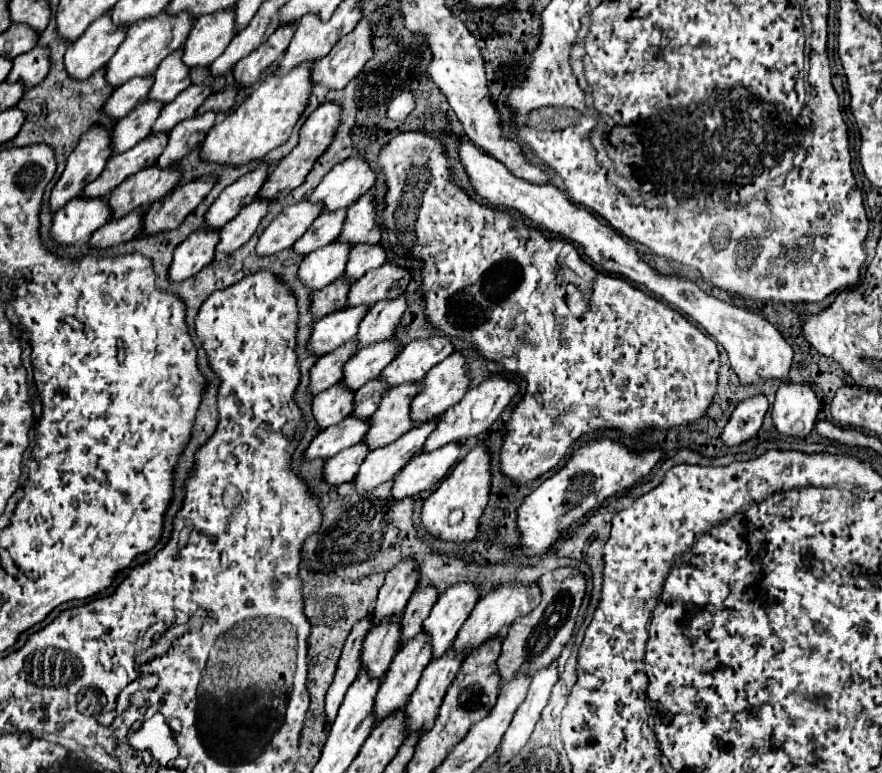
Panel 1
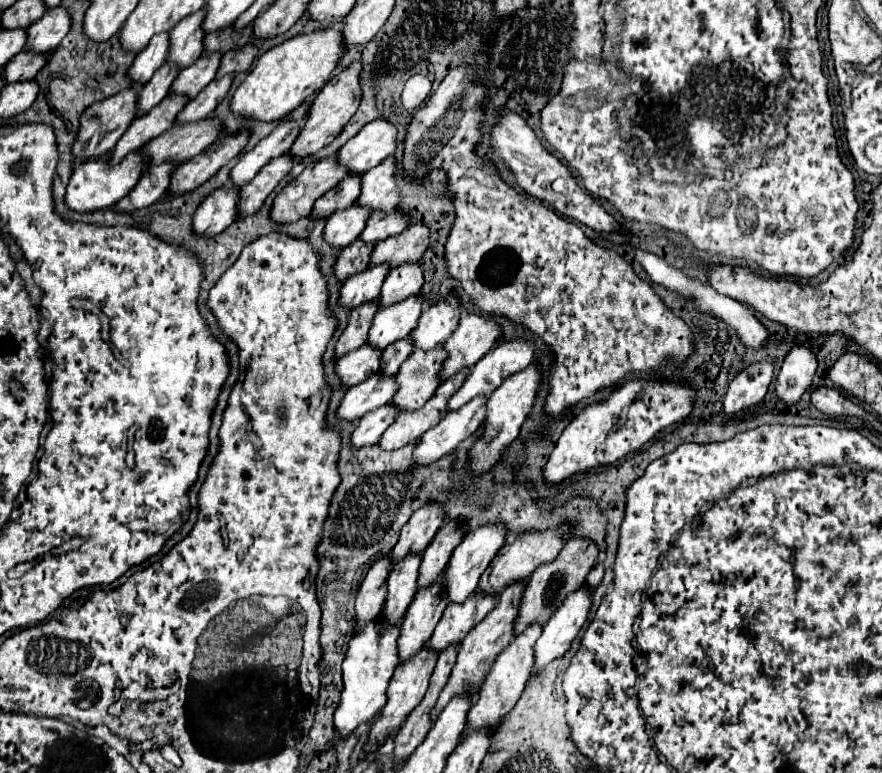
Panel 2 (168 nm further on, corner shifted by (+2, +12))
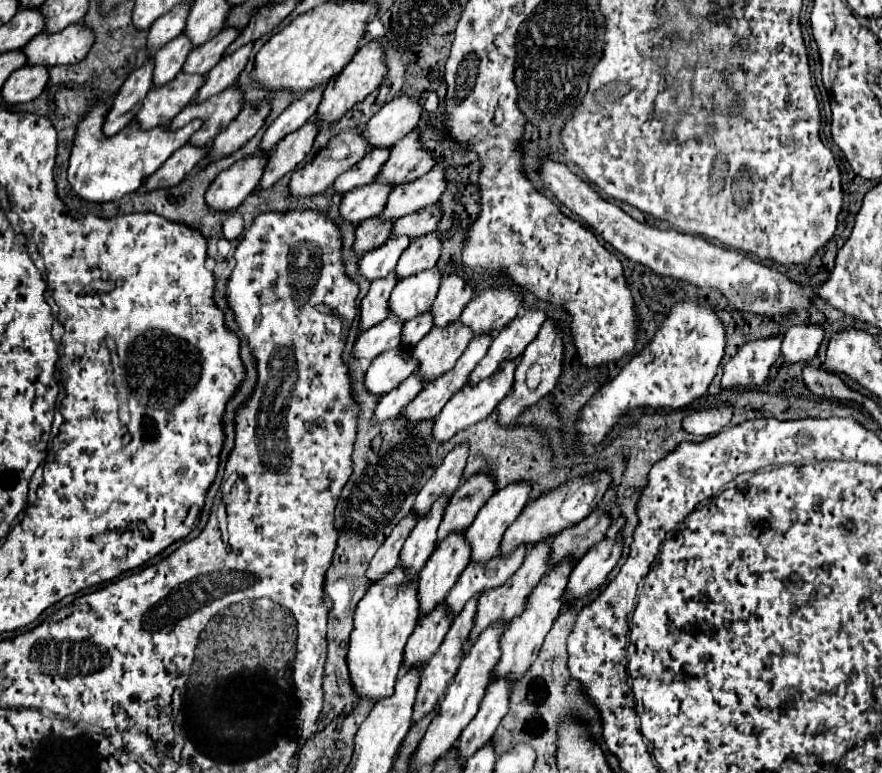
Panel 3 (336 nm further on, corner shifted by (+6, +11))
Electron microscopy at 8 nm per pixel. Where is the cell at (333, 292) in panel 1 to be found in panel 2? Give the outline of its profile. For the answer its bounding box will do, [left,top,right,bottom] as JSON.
[334,240,374,282]

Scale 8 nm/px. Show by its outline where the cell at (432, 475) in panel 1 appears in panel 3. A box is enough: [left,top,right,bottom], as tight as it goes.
[434,361,516,441]

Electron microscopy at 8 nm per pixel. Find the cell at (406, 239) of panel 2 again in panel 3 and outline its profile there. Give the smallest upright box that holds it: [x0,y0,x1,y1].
[392,203,442,239]

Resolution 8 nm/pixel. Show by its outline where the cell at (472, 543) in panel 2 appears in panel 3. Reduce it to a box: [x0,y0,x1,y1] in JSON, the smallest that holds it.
[466,481,532,561]

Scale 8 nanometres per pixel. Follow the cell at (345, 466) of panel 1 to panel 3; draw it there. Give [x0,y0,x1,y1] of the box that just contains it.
[374,373,424,421]

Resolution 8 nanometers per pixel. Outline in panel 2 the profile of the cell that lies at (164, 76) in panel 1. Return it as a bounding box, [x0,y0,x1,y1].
[168,10,204,70]

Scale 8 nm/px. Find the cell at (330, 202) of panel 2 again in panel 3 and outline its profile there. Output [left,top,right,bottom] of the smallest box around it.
[334,149,390,193]

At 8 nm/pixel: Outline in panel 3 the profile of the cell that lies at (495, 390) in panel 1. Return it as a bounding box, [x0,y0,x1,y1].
[470,309,546,383]

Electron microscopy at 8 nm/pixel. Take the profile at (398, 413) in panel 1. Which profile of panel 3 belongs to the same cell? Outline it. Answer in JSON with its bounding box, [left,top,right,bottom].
[412,321,474,381]

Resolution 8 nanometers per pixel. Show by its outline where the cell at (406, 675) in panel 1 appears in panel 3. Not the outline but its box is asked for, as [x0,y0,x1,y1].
[418,533,470,615]

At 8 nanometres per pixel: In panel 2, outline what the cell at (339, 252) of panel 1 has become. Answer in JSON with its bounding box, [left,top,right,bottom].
[322,204,370,250]

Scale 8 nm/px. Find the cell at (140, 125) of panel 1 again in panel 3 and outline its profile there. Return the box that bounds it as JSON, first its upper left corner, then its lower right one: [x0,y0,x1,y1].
[154,33,194,87]

